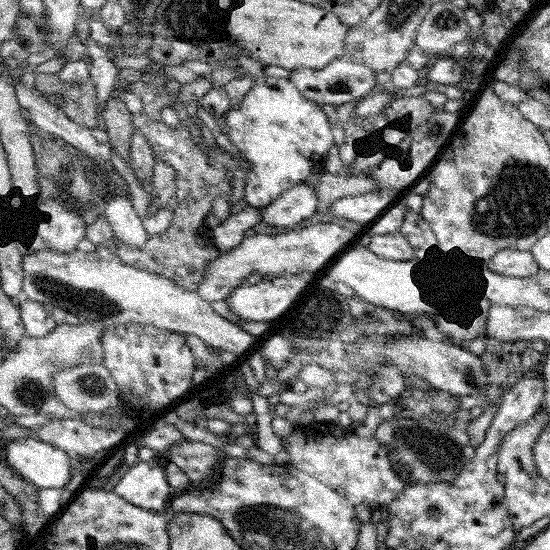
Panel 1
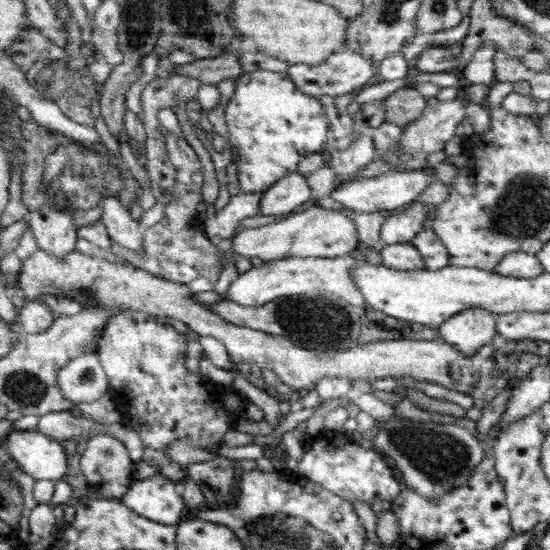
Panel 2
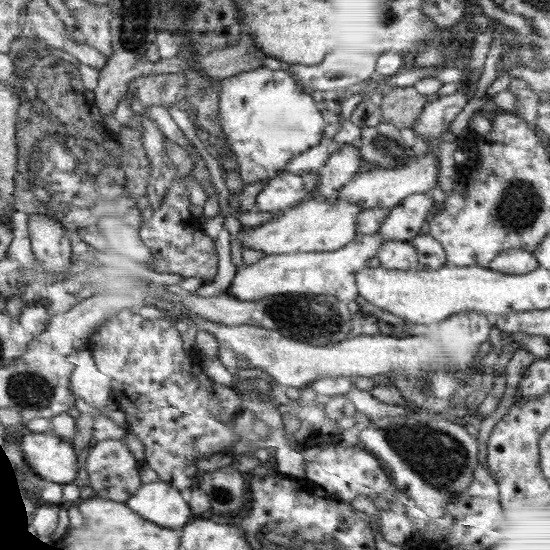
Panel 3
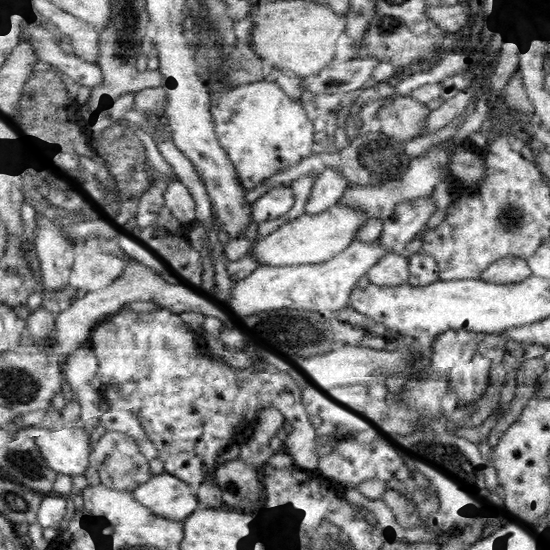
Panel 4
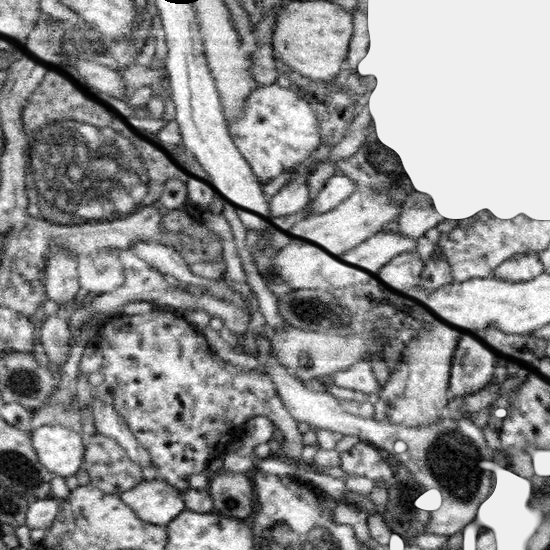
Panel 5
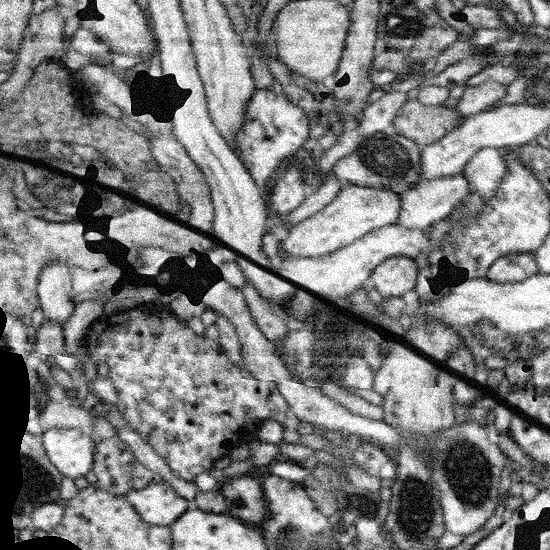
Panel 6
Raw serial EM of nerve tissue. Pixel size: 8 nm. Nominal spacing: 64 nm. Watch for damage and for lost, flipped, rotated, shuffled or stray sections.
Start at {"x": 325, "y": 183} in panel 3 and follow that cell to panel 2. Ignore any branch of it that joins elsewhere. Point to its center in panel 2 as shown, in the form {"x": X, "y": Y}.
{"x": 346, "y": 164}

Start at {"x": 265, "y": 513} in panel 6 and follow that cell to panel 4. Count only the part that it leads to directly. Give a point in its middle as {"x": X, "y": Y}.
{"x": 240, "y": 485}

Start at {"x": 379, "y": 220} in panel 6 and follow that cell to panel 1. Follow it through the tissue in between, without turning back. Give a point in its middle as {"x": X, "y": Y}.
{"x": 324, "y": 248}

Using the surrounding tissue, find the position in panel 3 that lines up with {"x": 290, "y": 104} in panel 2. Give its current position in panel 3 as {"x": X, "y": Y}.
{"x": 284, "y": 101}

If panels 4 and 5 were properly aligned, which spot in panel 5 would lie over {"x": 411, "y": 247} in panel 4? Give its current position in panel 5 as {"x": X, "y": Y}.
{"x": 423, "y": 244}

